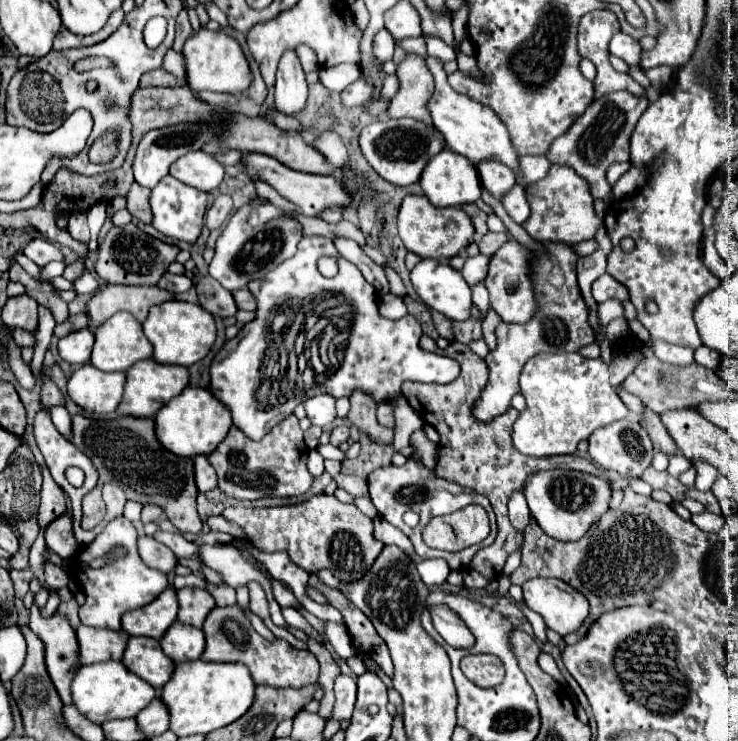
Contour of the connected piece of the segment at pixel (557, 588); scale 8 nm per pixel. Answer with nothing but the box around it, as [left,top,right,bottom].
[522,578,588,636]

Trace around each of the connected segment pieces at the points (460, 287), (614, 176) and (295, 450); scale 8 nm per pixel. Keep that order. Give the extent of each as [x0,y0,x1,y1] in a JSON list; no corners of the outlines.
[[410,260,472,320],[606,162,630,186],[208,414,312,500]]

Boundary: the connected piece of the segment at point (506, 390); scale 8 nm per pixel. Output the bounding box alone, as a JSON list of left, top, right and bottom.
[472,242,594,422]

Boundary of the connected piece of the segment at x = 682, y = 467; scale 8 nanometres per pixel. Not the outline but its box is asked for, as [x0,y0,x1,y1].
[668,454,692,476]

